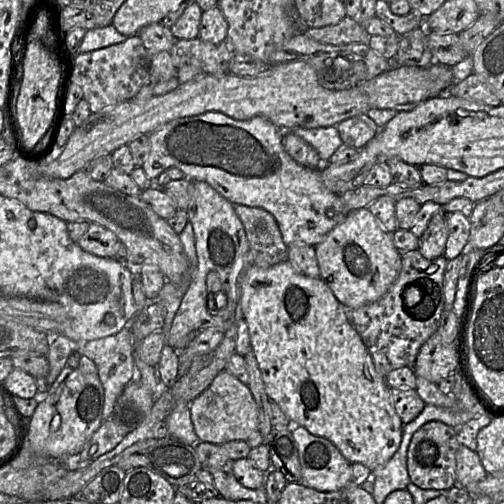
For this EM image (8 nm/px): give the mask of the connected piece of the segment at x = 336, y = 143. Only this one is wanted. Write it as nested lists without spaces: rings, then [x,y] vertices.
[[[335,126],[314,129],[294,128],[281,130],[282,136],[286,132],[292,132],[305,140],[317,151],[322,163],[328,163],[333,153],[343,145]]]

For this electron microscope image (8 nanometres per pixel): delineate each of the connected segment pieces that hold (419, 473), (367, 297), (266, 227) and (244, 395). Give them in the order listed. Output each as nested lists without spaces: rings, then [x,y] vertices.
[[[439,421],[421,426],[412,436],[407,449],[407,471],[410,483],[422,489],[448,491],[456,483],[456,452],[461,446],[457,429]]]
[[[367,209],[350,214],[315,246],[320,279],[347,309],[355,309],[383,297],[398,277],[402,260],[388,233]]]
[[[234,205],[250,244],[252,264],[269,268],[288,261],[288,246],[282,239],[279,226],[271,213],[246,205]]]
[[[221,371],[211,384],[189,404],[191,421],[200,441],[224,444],[247,439],[258,430],[257,407],[248,386],[232,374]]]

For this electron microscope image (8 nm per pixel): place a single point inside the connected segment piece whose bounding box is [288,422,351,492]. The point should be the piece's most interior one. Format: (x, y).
(323, 468)

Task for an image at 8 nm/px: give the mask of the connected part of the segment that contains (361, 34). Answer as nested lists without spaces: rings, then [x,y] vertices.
[[[347,16],[337,24],[306,28],[305,32],[312,39],[330,45],[366,42],[369,37],[357,20]]]

